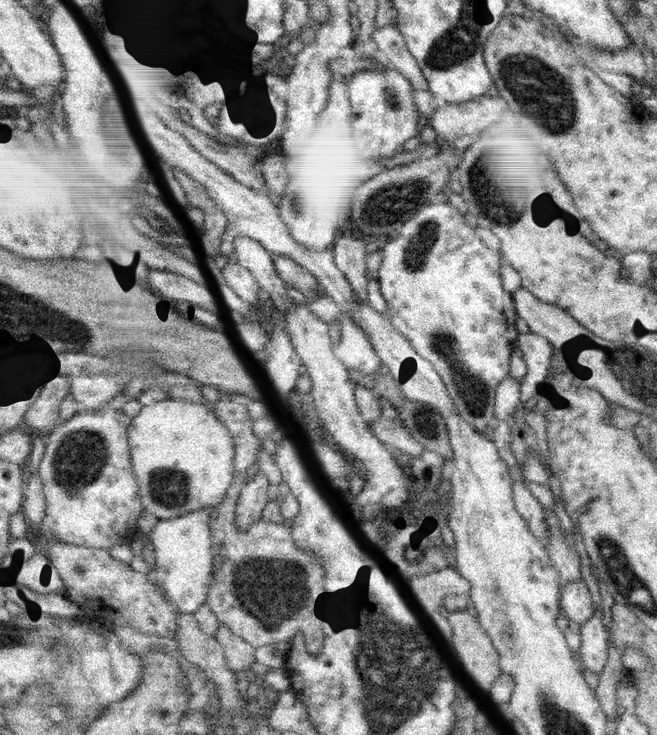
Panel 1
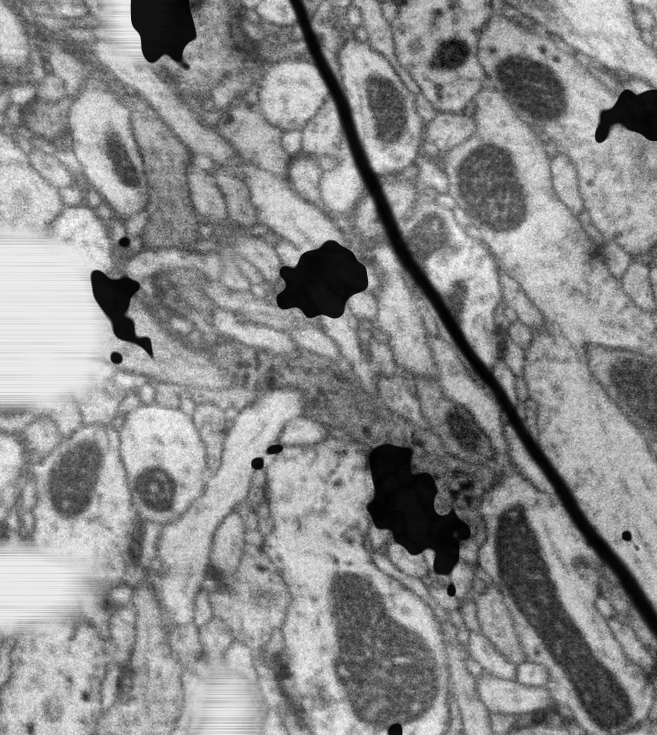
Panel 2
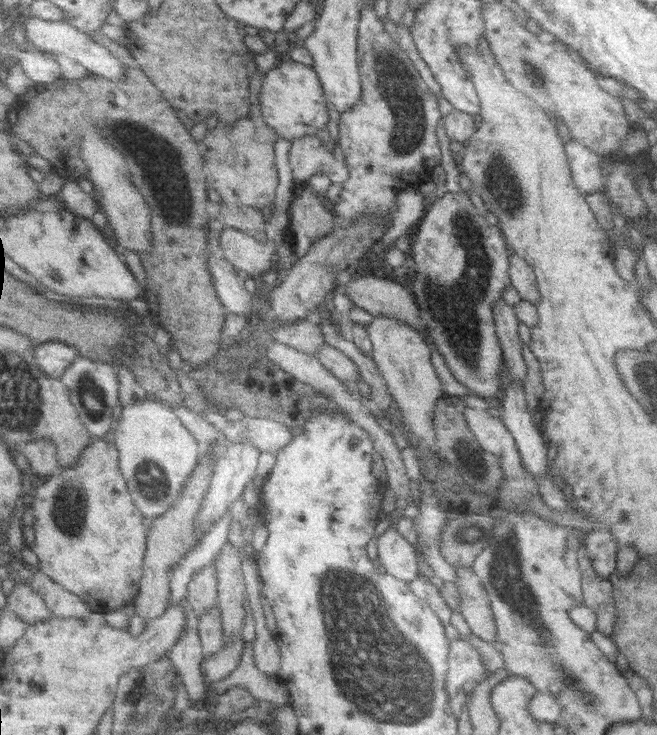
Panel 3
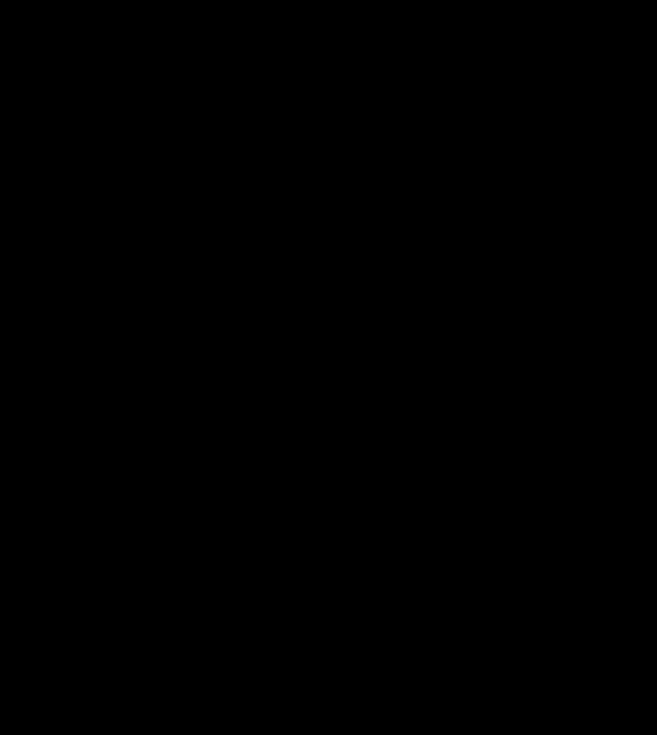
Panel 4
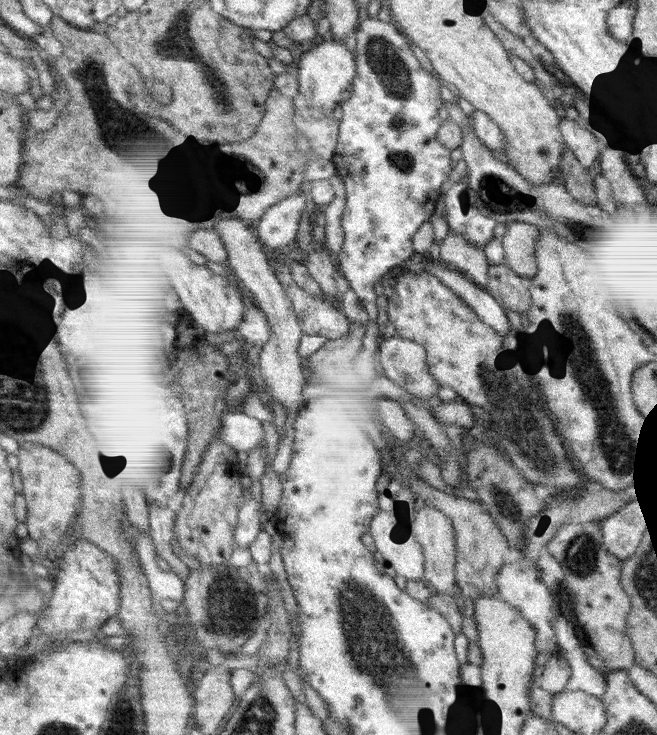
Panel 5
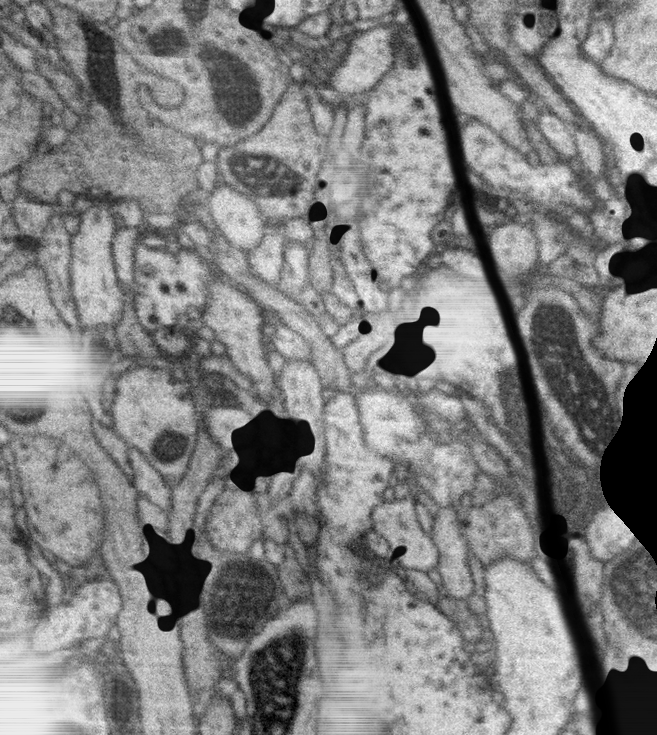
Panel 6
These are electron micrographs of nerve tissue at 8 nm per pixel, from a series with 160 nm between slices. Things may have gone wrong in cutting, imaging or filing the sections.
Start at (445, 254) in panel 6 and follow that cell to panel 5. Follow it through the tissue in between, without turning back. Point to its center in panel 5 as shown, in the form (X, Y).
(486, 306)

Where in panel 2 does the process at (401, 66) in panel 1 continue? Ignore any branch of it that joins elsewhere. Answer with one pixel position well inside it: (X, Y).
(380, 36)

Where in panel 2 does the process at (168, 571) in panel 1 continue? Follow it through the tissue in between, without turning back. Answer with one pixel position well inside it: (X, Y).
(185, 548)

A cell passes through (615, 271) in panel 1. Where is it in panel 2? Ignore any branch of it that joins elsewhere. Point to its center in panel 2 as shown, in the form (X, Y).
(617, 500)

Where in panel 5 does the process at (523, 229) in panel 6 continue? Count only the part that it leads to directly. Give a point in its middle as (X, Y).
(520, 243)

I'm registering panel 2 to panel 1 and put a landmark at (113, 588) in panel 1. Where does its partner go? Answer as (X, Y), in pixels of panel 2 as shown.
(105, 593)

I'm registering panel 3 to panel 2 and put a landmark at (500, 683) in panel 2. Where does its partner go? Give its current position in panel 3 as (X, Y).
(489, 689)

